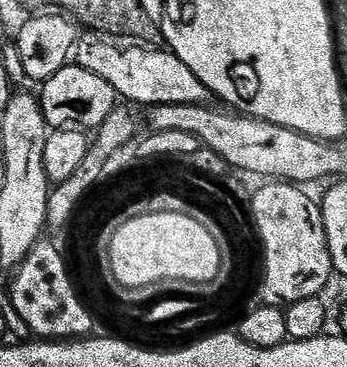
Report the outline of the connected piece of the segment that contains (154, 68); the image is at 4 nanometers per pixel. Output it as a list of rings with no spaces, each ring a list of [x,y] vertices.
[[[85,34],[75,45],[75,62],[91,74],[99,74],[117,92],[122,101],[148,106],[195,106],[208,105],[211,93],[199,78],[175,55],[174,52],[157,48],[120,48],[120,43],[110,42],[101,34]]]

